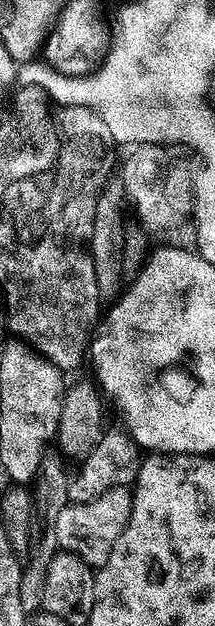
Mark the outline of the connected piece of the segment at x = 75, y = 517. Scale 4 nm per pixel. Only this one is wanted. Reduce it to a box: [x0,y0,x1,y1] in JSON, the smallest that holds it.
[55,486,131,568]

